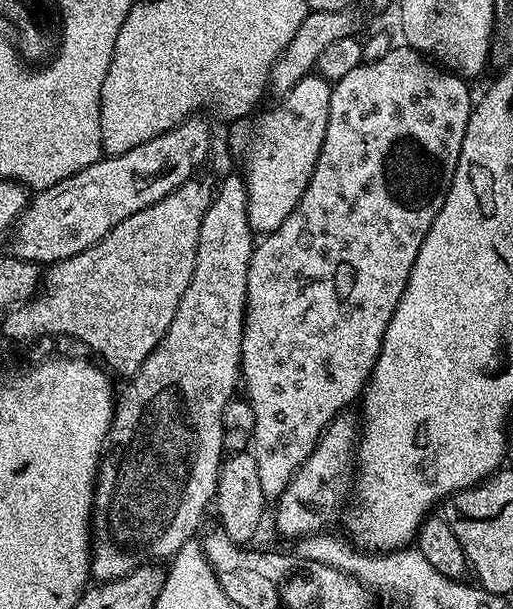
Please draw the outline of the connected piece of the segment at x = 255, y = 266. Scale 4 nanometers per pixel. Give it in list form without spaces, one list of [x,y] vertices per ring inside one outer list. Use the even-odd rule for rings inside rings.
[[[392,47],[383,59],[377,59],[376,62],[364,61],[362,65],[353,67],[349,75],[332,84],[329,127],[325,131],[325,139],[321,143],[321,151],[313,167],[313,175],[305,187],[305,195],[301,195],[293,215],[289,215],[289,219],[285,219],[285,223],[281,223],[277,231],[260,236],[254,251],[251,252],[247,276],[247,308],[243,315],[241,339],[241,381],[244,386],[247,384],[245,397],[253,407],[253,452],[261,475],[261,491],[269,499],[280,497],[293,479],[295,471],[303,466],[305,459],[309,459],[313,447],[317,447],[319,437],[328,423],[338,413],[344,412],[354,397],[356,400],[362,394],[375,360],[379,357],[385,327],[389,327],[389,319],[393,311],[397,311],[397,303],[403,297],[409,271],[413,271],[413,263],[417,259],[417,251],[421,243],[425,243],[425,235],[429,235],[429,227],[433,227],[433,219],[437,211],[441,211],[441,203],[445,203],[445,195],[451,186],[457,159],[461,155],[465,127],[469,123],[473,108],[473,96],[471,97],[470,91],[467,90],[468,82],[432,63],[417,50],[410,47],[402,48]]]

